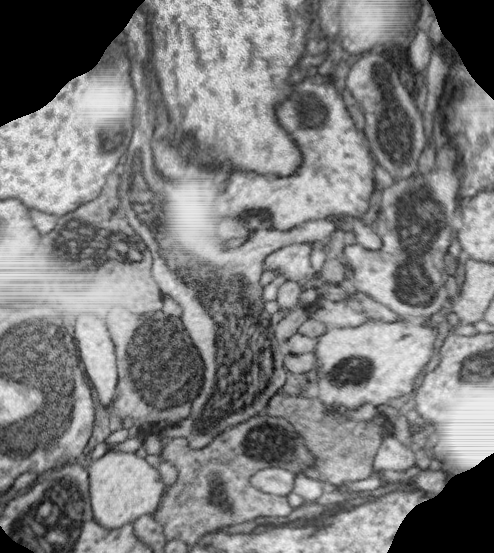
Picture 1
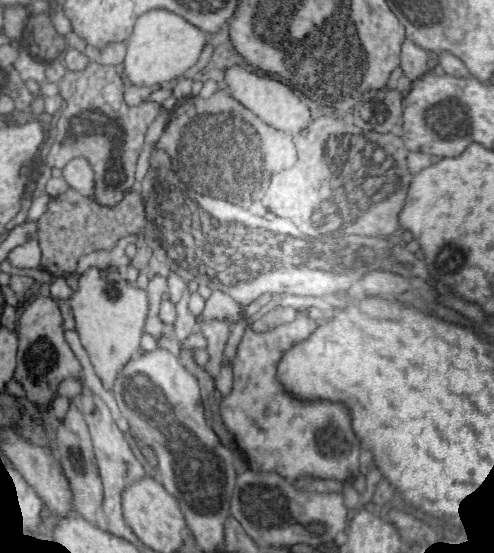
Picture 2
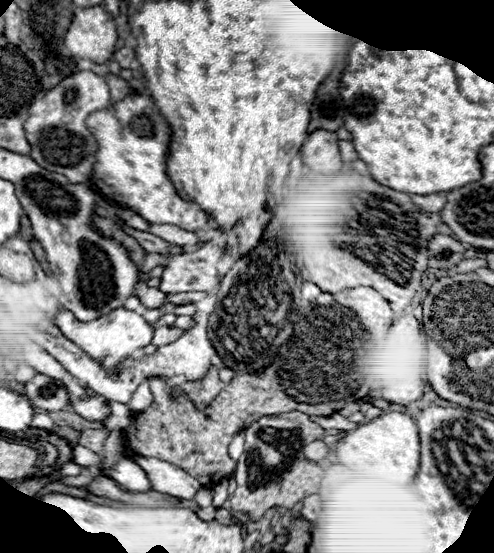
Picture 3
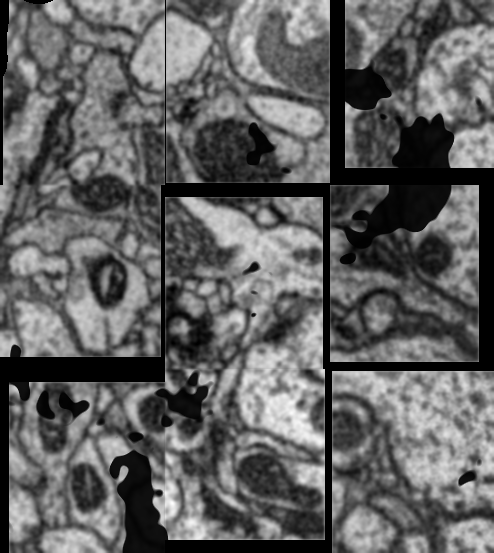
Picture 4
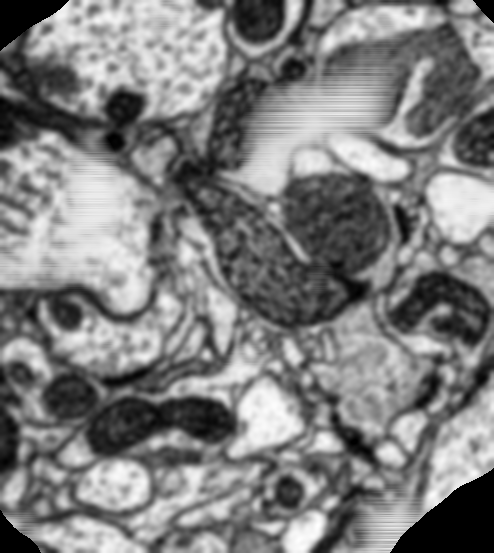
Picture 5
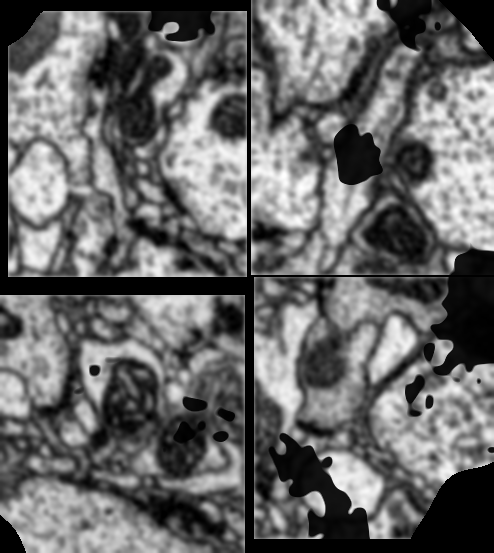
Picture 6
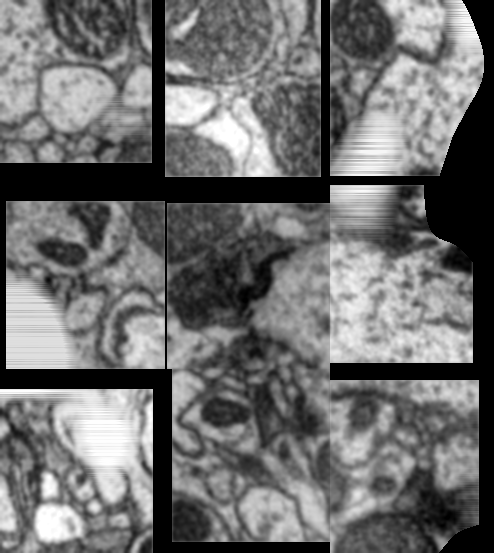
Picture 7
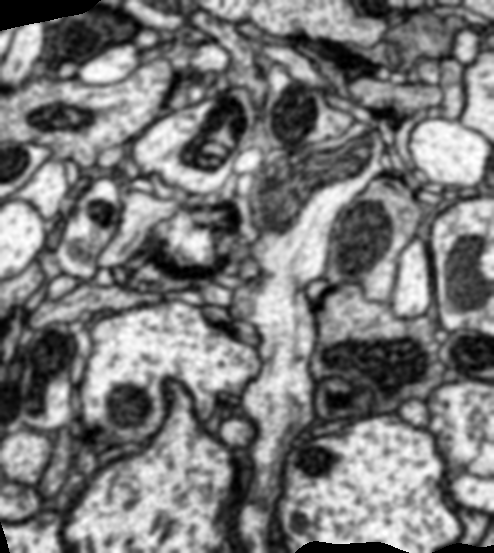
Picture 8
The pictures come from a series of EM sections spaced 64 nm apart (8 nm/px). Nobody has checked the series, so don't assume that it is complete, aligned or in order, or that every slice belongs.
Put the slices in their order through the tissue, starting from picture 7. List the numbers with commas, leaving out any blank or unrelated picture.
7, 3, 5, 2, 1, 4, 8, 6

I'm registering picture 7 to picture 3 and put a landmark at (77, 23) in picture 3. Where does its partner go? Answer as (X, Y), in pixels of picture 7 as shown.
(463, 479)

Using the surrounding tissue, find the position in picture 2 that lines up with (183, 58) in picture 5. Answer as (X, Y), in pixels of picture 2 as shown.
(461, 196)

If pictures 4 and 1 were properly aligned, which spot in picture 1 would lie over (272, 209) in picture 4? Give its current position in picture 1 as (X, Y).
(162, 308)

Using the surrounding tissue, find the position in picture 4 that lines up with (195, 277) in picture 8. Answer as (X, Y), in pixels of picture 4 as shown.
(219, 334)

